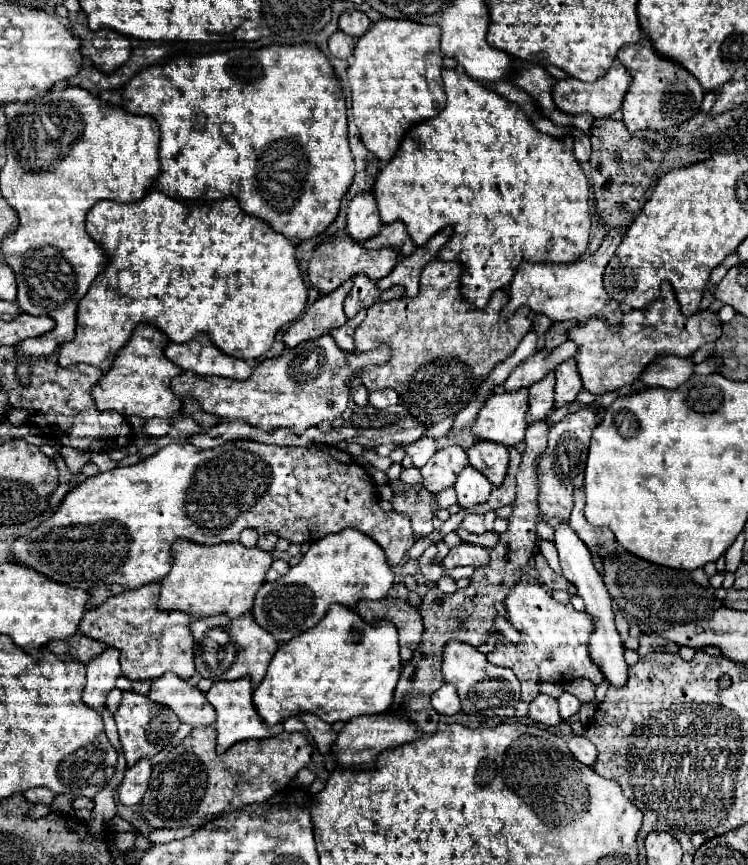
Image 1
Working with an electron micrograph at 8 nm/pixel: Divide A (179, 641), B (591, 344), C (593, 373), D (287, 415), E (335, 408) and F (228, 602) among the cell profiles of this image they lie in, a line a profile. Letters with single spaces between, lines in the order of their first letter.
A
B C
D E
F

